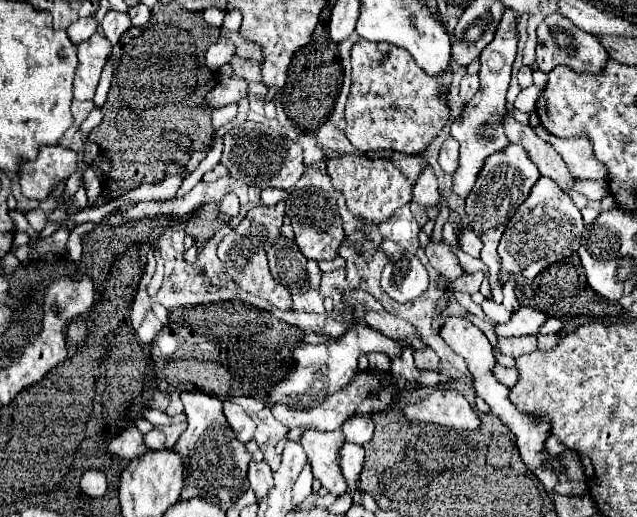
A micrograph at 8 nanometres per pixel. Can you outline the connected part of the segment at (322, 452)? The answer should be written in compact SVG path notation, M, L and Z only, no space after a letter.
M303 431L299 443L303 445L311 465L313 477L321 481L321 485L335 497L343 497L347 493L347 483L339 469L339 449L345 443L343 435L337 431L319 433L319 431Z

